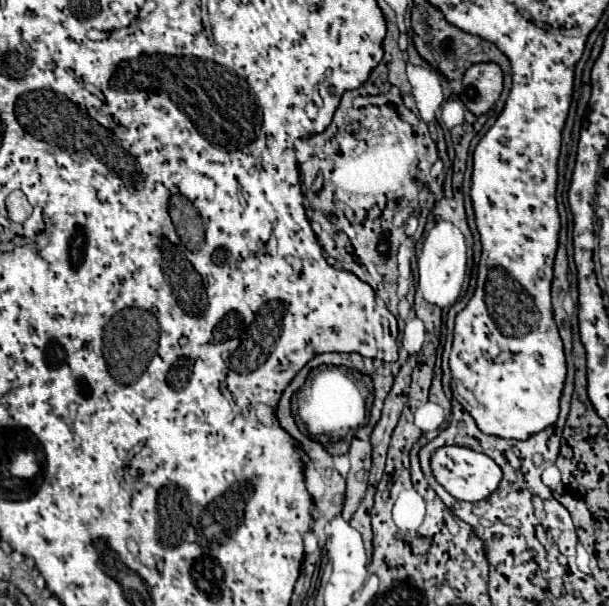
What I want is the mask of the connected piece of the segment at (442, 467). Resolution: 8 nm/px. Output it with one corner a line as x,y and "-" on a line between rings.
443,446
437,448
431,456
431,470
435,480
457,500
467,500
467,502
479,502
485,500
501,482
501,468
485,454
463,448
463,446

